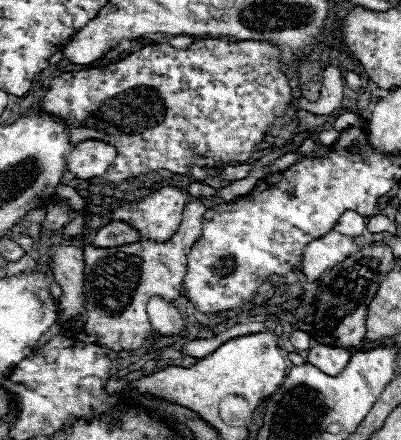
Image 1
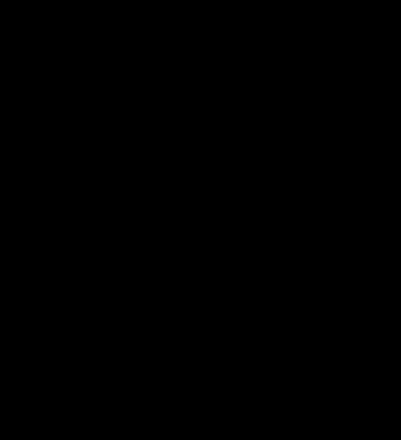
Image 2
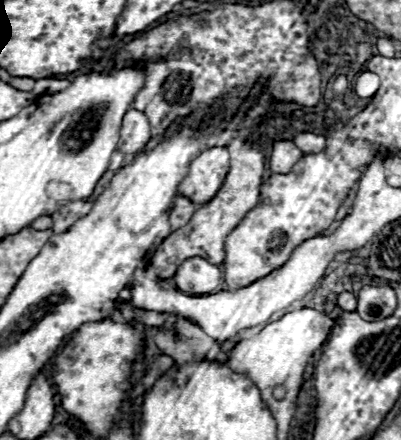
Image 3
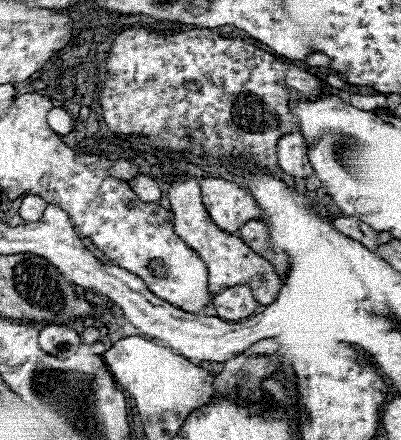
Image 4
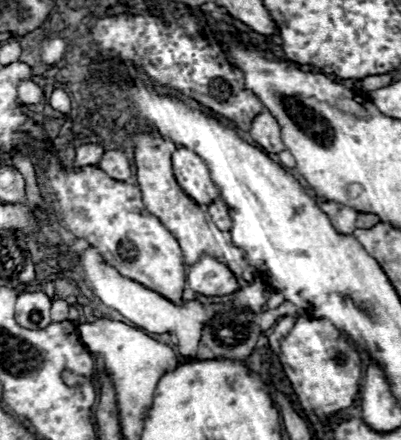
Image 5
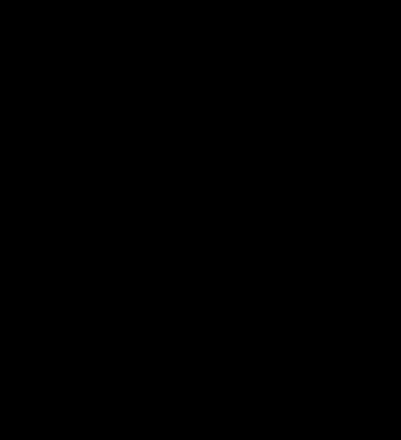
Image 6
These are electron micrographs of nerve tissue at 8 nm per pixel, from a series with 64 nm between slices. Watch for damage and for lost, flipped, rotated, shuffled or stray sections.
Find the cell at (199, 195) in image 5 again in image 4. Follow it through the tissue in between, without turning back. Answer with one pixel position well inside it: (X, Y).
(228, 205)

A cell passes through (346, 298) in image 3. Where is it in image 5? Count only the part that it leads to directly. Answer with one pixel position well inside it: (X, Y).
(59, 309)

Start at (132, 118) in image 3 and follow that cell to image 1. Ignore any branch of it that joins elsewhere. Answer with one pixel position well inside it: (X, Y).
(91, 159)

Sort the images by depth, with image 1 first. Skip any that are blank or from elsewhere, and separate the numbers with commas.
1, 4, 3, 5

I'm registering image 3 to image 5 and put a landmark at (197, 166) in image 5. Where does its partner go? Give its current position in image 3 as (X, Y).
(206, 162)

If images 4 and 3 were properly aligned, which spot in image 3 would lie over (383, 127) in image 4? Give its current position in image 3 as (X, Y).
(41, 112)

